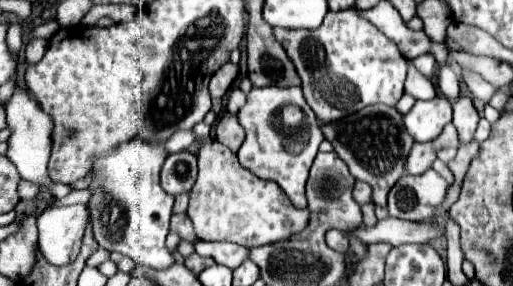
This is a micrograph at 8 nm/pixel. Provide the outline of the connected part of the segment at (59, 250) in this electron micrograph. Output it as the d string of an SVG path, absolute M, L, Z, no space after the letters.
M85 204L47 208L39 220L39 250L43 258L53 266L65 266L73 262L81 248L81 238L89 210Z

